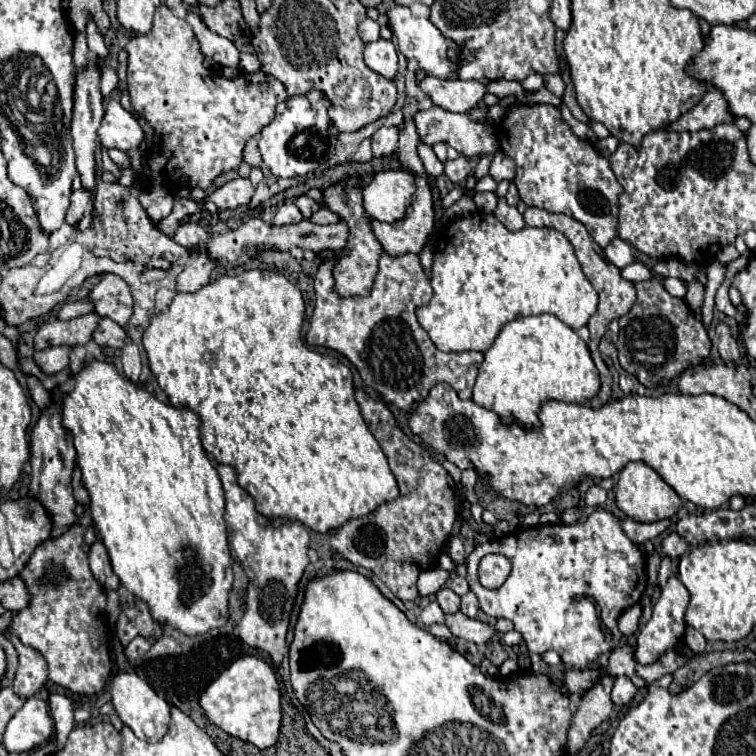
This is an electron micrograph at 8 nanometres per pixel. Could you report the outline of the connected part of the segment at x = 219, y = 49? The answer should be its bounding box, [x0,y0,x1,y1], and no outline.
[186,12,240,68]

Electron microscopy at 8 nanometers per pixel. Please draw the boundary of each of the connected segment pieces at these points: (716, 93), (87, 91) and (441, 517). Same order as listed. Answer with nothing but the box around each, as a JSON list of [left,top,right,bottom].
[[668,88,734,130],[72,64,104,192],[330,388,456,602]]

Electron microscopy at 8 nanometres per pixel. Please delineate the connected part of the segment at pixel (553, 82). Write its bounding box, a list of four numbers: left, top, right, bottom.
[544,74,566,98]

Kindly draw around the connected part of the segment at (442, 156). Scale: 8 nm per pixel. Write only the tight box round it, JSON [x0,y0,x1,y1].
[432,144,460,160]

